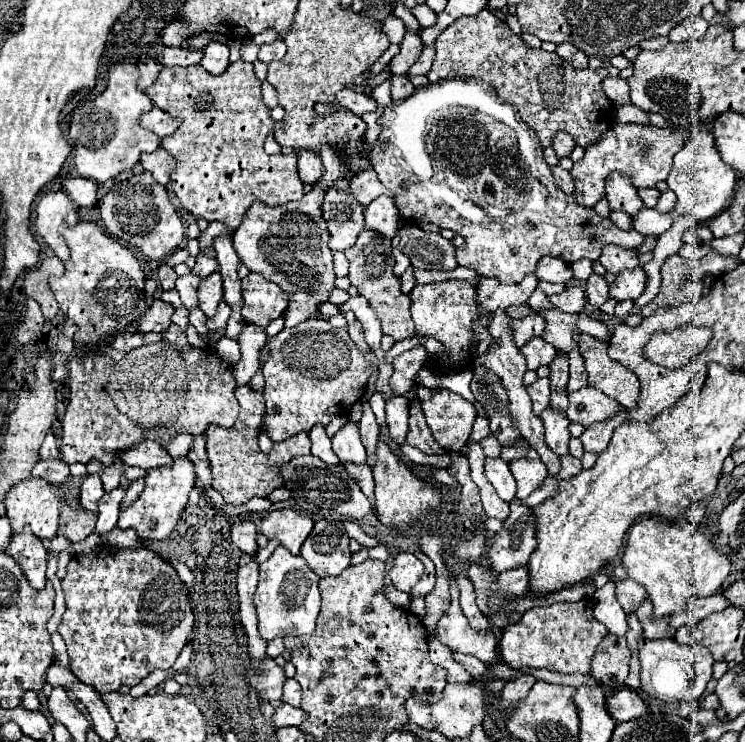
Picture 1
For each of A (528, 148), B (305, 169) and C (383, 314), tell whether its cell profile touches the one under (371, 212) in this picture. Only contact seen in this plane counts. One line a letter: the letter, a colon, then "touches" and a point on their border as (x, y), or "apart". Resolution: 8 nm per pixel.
A: touches (394, 203)
B: apart
C: touches (378, 233)

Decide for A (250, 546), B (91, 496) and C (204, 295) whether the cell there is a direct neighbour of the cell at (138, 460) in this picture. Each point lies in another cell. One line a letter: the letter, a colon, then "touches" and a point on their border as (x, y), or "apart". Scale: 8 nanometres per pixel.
A: apart
B: apart
C: apart

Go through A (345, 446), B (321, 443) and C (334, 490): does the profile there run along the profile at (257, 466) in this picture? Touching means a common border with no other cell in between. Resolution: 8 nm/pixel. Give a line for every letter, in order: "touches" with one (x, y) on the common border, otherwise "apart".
A: apart
B: touches (310, 442)
C: touches (287, 462)

